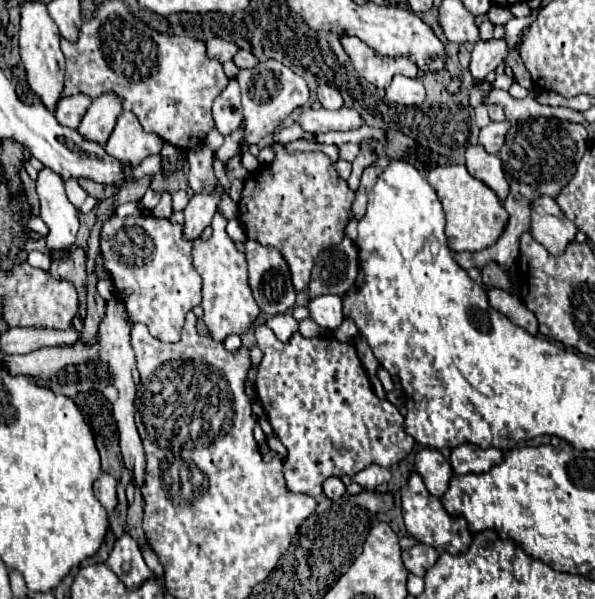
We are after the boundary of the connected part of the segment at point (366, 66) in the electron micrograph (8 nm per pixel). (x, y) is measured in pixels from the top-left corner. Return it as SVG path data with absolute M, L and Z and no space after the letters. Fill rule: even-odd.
M340 36L340 42L346 54L350 56L354 68L358 70L358 74L378 88L386 88L396 74L402 74L408 78L418 76L416 64L410 58L380 56L372 48L368 48L364 42L350 36Z

